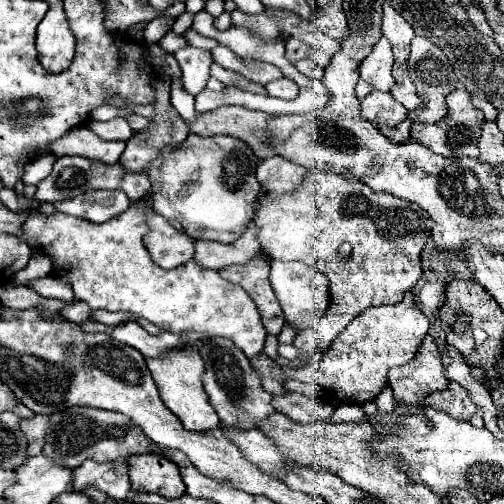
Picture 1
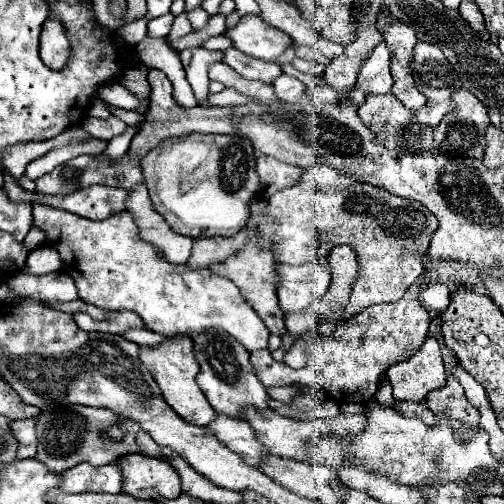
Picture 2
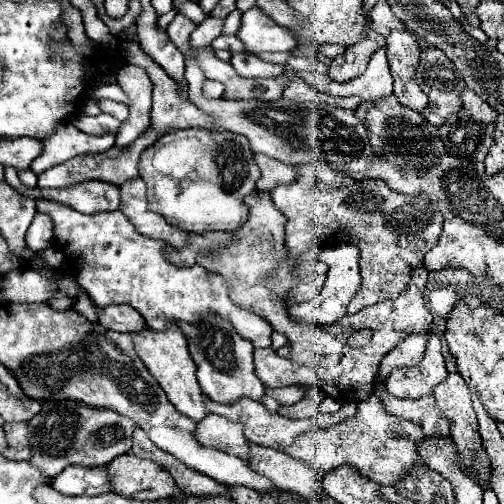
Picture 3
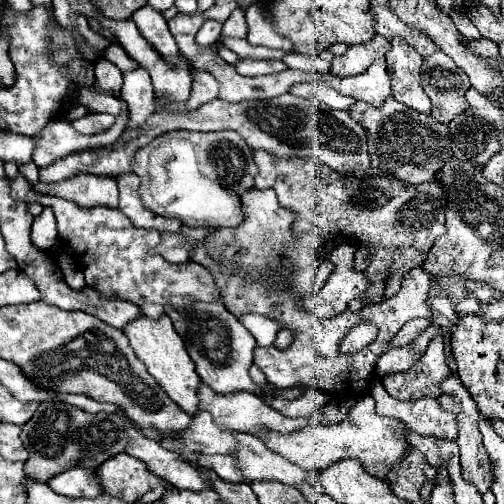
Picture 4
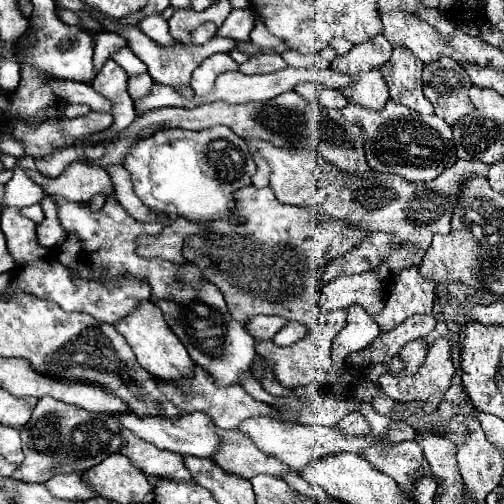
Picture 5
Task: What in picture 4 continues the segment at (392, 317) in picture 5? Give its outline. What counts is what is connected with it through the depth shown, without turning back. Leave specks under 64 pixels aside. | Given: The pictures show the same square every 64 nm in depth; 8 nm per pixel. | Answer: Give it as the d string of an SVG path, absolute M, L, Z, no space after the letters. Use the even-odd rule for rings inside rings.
M252 188L252 190L244 192L244 196L240 196L240 200L242 200L242 206L244 206L246 220L236 228L212 228L210 238L206 238L202 244L196 244L196 248L194 248L196 252L192 252L192 260L202 264L208 272L212 272L216 284L222 290L224 304L234 316L254 312L254 314L262 314L262 316L268 316L268 318L280 322L280 326L286 328L286 330L288 328L292 330L294 342L286 350L278 350L274 346L272 348L260 348L254 353L254 364L264 372L266 382L276 386L276 388L314 386L314 388L320 388L324 392L332 390L332 392L326 392L326 394L336 398L336 402L356 402L356 400L360 400L360 396L364 396L370 388L370 378L372 378L372 372L376 368L376 360L390 348L390 340L400 332L400 328L414 318L430 318L432 316L426 302L422 298L414 296L414 294L422 294L422 296L428 298L428 290L430 290L428 272L424 272L424 268L420 268L420 266L412 268L404 276L402 288L396 296L392 296L384 302L378 302L378 304L368 304L358 314L344 312L344 314L334 316L330 320L318 320L318 318L310 316L308 312L304 314L304 310L300 310L300 302L302 302L302 296L310 296L310 292L312 292L316 266L318 266L318 260L322 260L320 252L326 252L326 242L320 242L314 234L310 234L304 240L304 250L302 250L302 244L292 234L292 222L294 222L296 216L294 216L294 212L290 212L290 210L286 210L278 204L278 198L276 198L272 188L270 190ZM216 236L219 236L219 239L216 239ZM358 322L374 324L378 328L378 338L370 346L360 350L360 354L358 352L356 354L342 354L340 352L340 342L348 334L348 330L354 328ZM324 380L328 380L328 382L336 380L336 384L326 384L326 388L324 388L324 384L320 386L320 382L324 382Z

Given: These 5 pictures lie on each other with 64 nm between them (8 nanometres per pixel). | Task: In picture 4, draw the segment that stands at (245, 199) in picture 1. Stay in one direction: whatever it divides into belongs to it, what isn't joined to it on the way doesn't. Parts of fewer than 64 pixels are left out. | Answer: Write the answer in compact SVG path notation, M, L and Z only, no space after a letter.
M174 130L162 134L136 152L132 170L142 180L140 196L148 210L164 218L176 218L192 228L234 228L242 224L240 196L254 186L254 176L258 174L252 150L240 134L230 130Z

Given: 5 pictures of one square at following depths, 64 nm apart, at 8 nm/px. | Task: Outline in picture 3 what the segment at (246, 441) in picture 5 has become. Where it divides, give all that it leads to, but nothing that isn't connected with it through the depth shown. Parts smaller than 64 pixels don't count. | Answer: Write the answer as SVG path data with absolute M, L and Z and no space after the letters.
M250 444L250 450L250 468L270 478L278 490L292 492L304 498L326 496L322 488L322 478L326 472L316 472L316 468L308 468L308 464L302 464L302 460L296 460L284 452L276 452L264 446Z

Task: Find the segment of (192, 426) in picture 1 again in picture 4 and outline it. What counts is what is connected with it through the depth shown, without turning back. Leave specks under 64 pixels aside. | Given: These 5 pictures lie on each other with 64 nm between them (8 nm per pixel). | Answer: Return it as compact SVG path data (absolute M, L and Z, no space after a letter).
M140 316L138 320L130 322L124 328L130 346L134 348L136 356L146 364L148 372L154 376L154 380L162 386L162 390L190 416L194 416L198 412L198 386L200 386L200 378L194 370L194 362L190 360L184 342L180 338L180 334L174 330L172 320L168 316L162 316L160 320L150 320L146 316Z

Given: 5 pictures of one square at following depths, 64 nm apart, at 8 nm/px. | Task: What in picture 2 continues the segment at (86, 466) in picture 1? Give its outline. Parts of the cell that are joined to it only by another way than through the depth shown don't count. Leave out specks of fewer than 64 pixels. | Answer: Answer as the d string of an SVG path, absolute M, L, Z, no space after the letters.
M118 462L98 466L78 464L66 472L62 472L60 490L68 494L78 492L106 492L106 494L124 494L122 470Z

